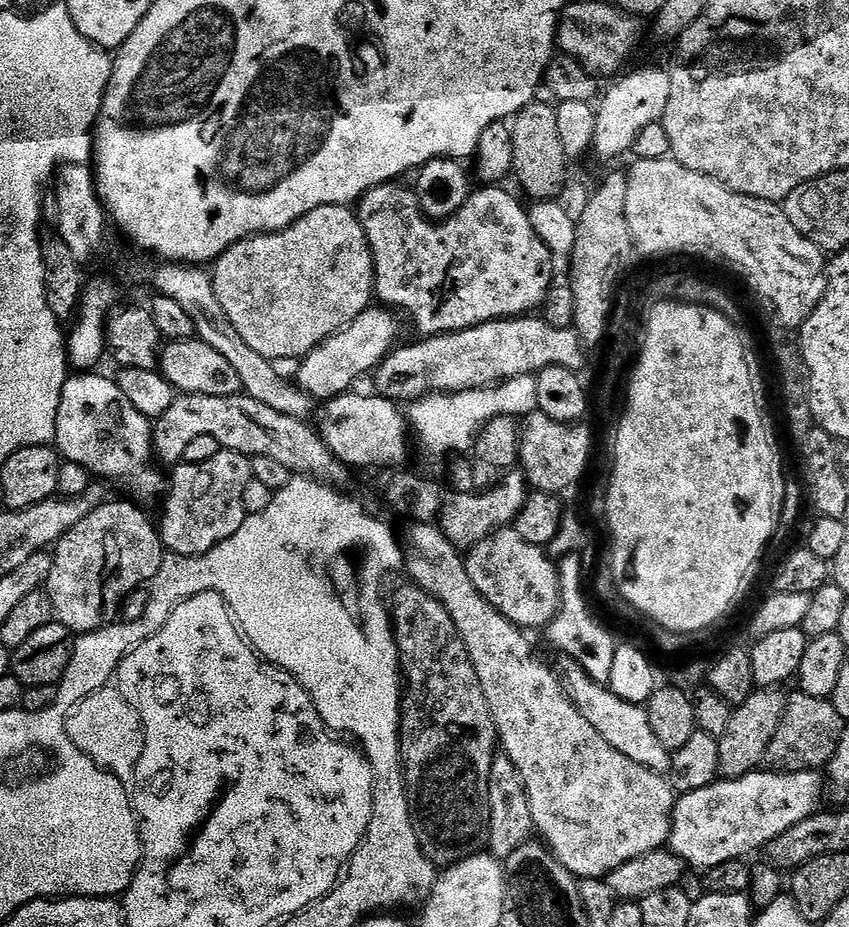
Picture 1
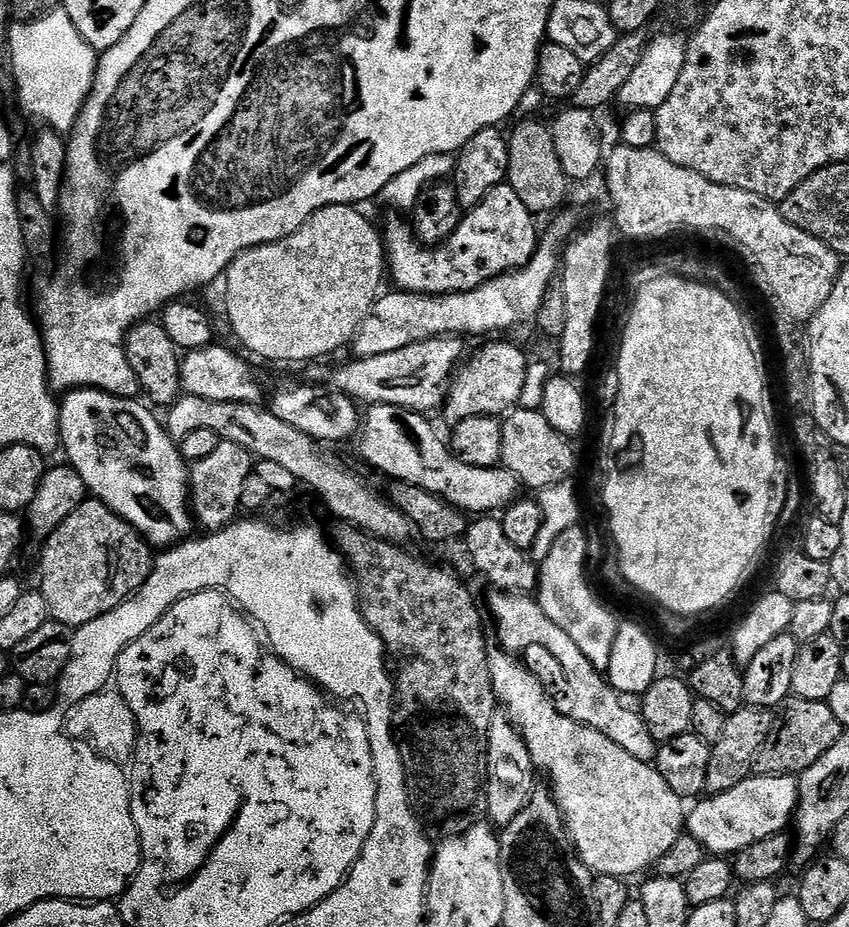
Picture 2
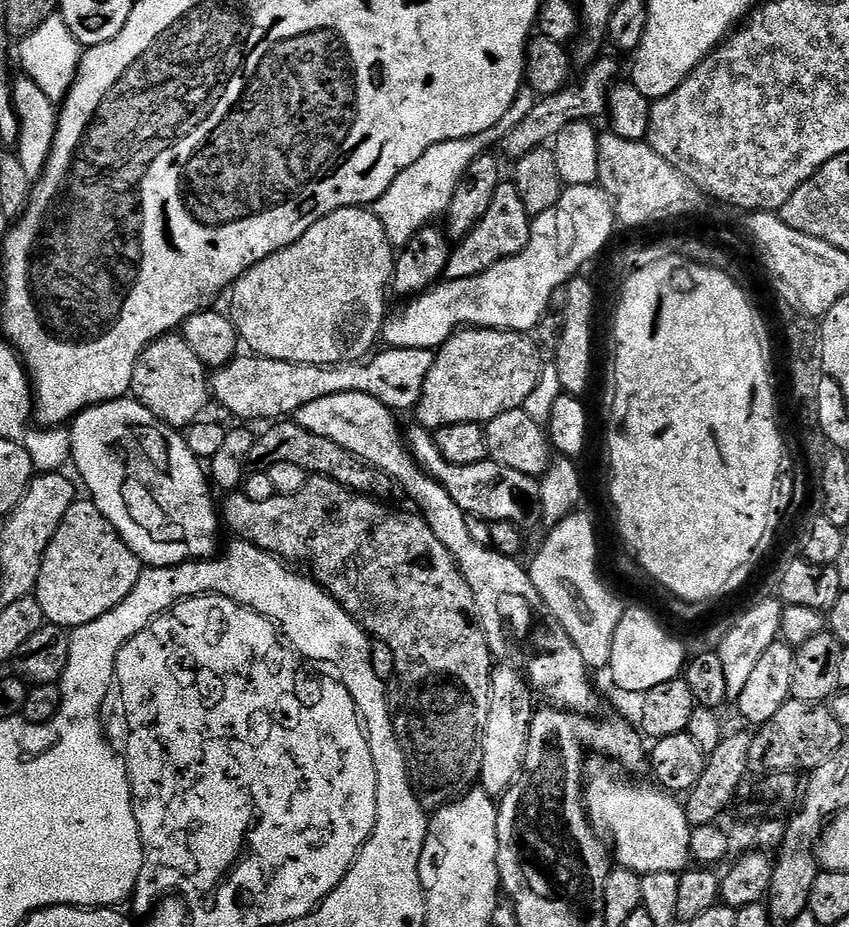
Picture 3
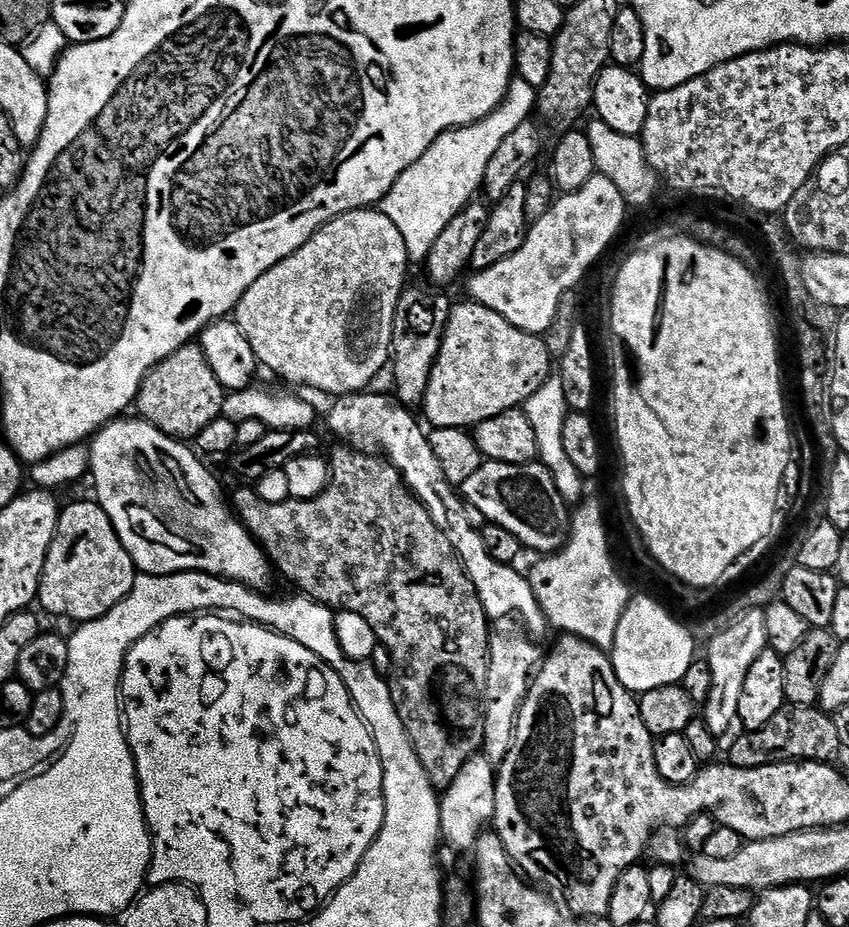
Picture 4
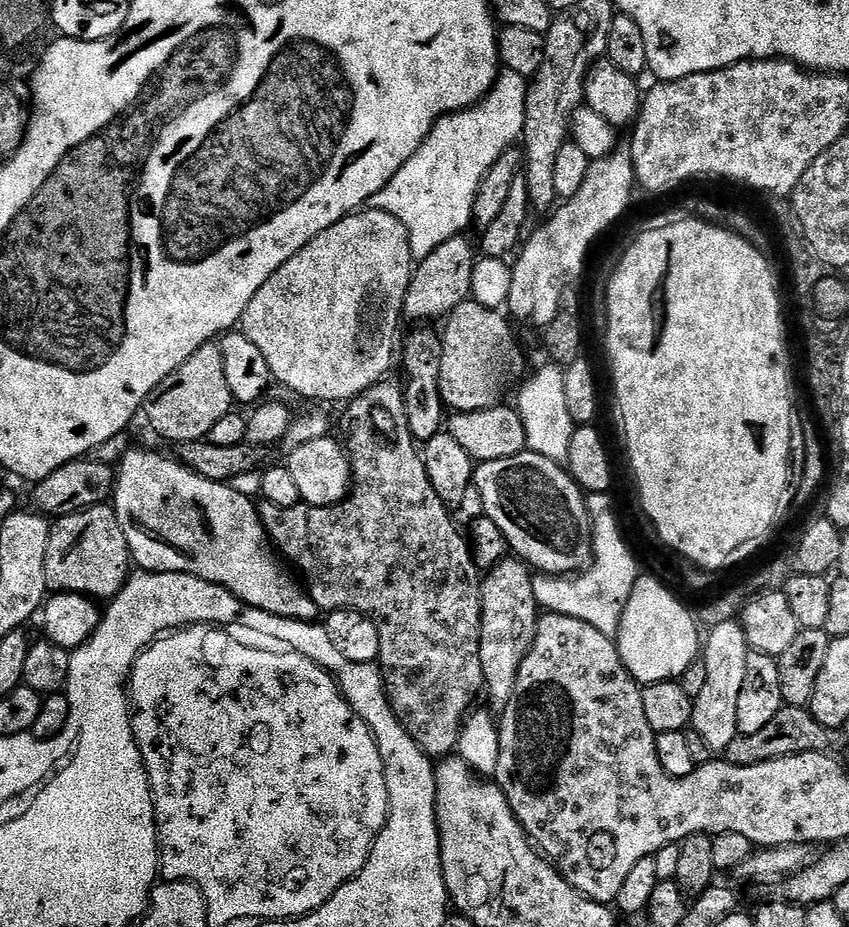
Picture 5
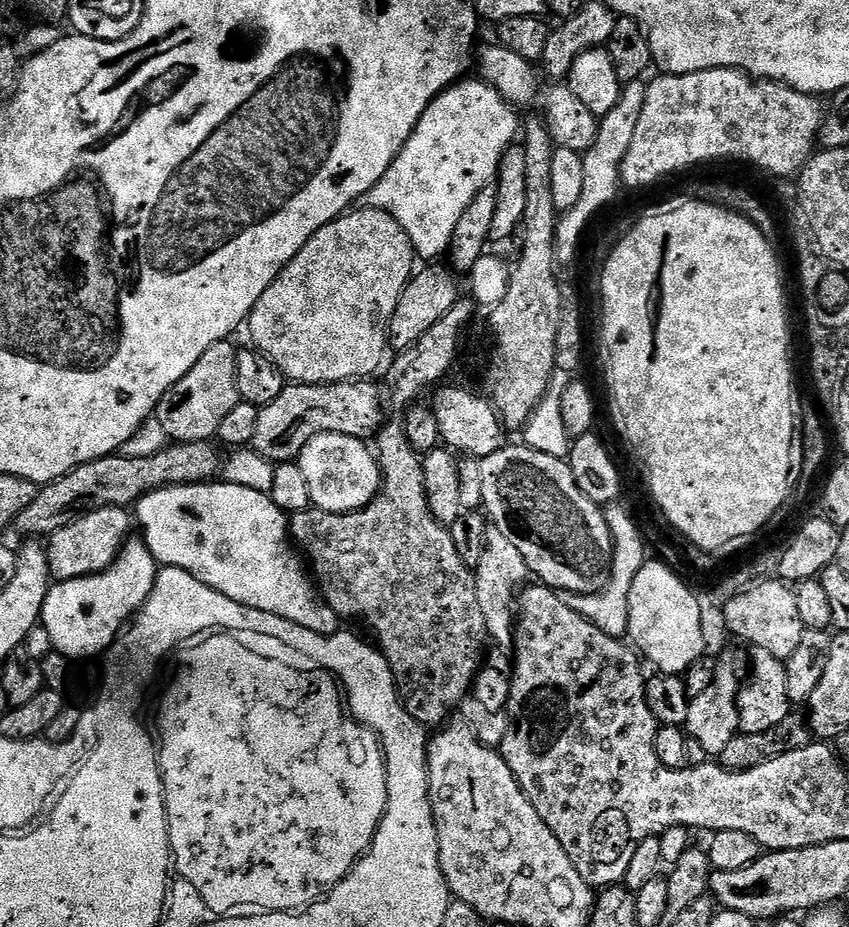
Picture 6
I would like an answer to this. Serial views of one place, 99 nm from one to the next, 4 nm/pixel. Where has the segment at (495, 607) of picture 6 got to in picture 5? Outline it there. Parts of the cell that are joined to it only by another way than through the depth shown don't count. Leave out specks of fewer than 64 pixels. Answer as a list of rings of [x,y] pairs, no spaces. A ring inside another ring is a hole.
[[[519,558],[503,560],[501,564],[487,569],[480,585],[480,601],[482,602],[482,630],[480,631],[480,657],[482,658],[482,674],[484,675],[484,688],[486,696],[492,699],[492,704],[497,710],[508,707],[514,694],[514,686],[518,678],[518,670],[522,662],[527,658],[532,645],[532,639],[536,633],[538,619],[538,605],[534,598],[534,586],[532,585],[533,573],[527,564]]]

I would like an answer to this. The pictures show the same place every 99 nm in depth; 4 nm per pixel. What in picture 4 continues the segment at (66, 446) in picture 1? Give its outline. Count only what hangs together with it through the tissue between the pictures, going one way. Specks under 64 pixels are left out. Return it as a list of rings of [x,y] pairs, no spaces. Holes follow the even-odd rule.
[[[117,418],[91,437],[90,481],[96,487],[96,503],[106,510],[122,546],[126,546],[137,569],[150,576],[205,572],[221,576],[223,580],[245,584],[248,588],[267,589],[267,584],[274,577],[268,555],[226,503],[226,496],[220,493],[220,484],[203,464],[205,461],[187,443],[162,434],[162,430],[150,422],[139,418],[128,419]]]

